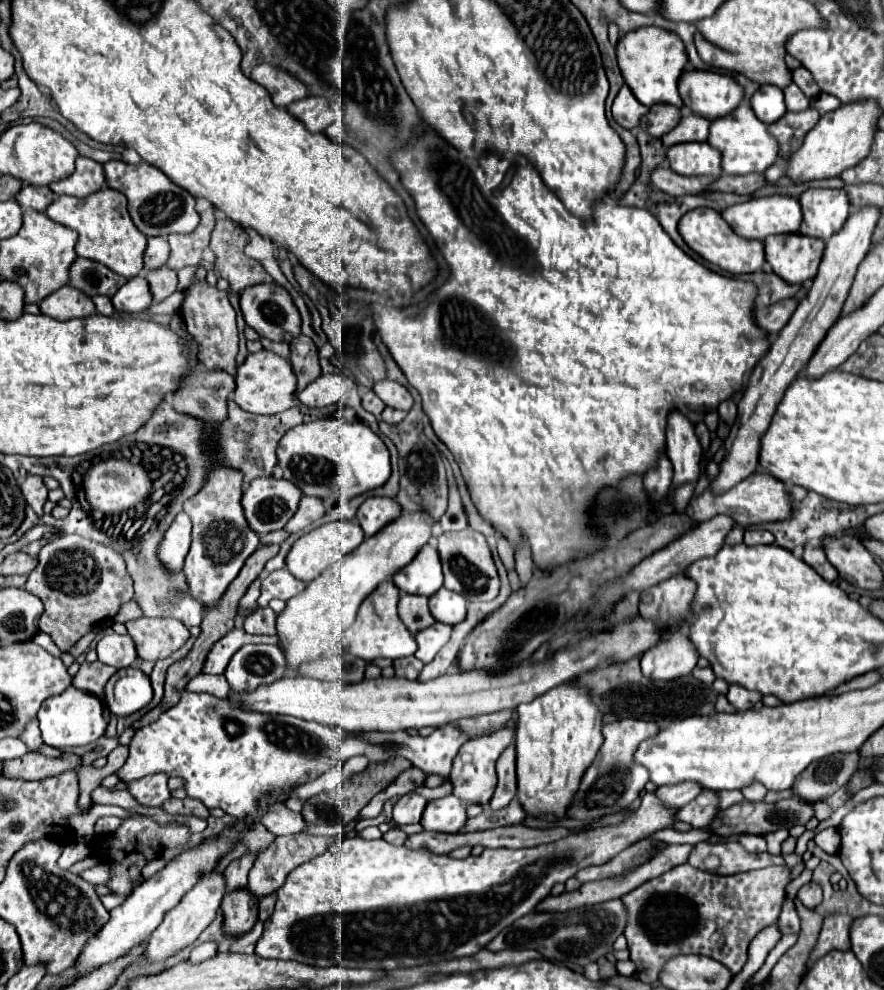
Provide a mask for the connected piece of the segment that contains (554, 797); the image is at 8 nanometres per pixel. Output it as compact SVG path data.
M570 683L546 691L532 703L518 705L516 711L516 799L530 817L554 815L556 819L564 819L564 807L576 795L584 771L592 765L604 741L602 713L590 701L588 689Z

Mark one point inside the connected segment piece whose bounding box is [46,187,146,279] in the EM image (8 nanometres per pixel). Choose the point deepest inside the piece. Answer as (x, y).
(106, 234)

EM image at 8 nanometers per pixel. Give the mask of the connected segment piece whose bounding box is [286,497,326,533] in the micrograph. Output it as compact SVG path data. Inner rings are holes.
M302 497L296 515L286 523L286 531L290 531L290 533L302 531L302 529L306 529L308 525L312 525L314 521L318 521L324 513L326 513L326 509L324 509L322 499Z

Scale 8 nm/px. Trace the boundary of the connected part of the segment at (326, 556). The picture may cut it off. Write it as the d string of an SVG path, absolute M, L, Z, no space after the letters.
M356 519L352 521L334 521L334 523L326 523L326 525L320 525L316 529L312 529L310 533L302 535L290 549L290 553L286 555L286 567L288 571L304 581L304 583L310 583L312 579L316 579L326 567L330 567L332 563L340 561L342 557L346 557L348 553L352 553L360 543L364 541L364 531L362 527L358 525Z

